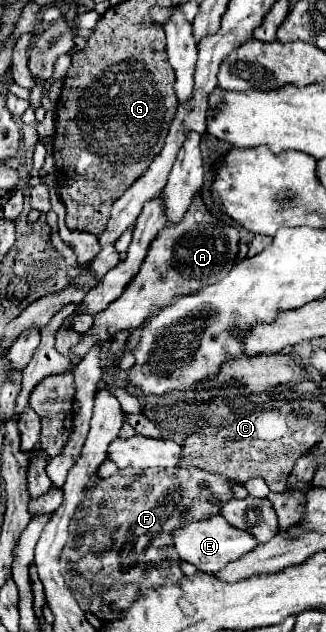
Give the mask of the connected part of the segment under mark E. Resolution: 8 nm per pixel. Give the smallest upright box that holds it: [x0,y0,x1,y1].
[172,515,258,573]

